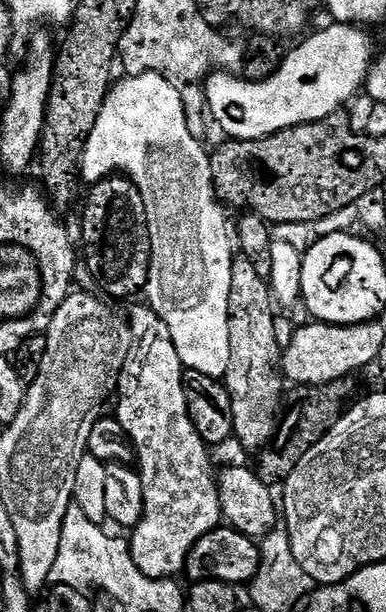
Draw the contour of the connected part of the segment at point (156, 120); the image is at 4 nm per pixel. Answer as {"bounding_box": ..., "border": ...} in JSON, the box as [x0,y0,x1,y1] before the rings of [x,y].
{"bounding_box":[81,73,233,379],"border":[[[136,73],[123,77],[124,81],[116,80],[107,92],[99,118],[93,127],[91,134],[87,136],[83,156],[81,158],[82,176],[90,179],[102,179],[112,176],[116,171],[126,175],[135,182],[135,186],[141,191],[141,199],[145,203],[145,215],[149,227],[149,239],[151,240],[151,266],[147,276],[147,288],[145,290],[146,304],[169,327],[169,335],[173,339],[173,347],[177,347],[177,355],[181,359],[184,370],[192,369],[201,375],[209,375],[216,379],[226,378],[229,367],[229,287],[231,286],[231,272],[233,271],[233,237],[227,234],[227,217],[224,206],[215,196],[215,187],[211,183],[211,158],[208,150],[203,150],[203,145],[191,134],[187,126],[187,109],[183,106],[184,94],[171,86],[160,73]]]}

